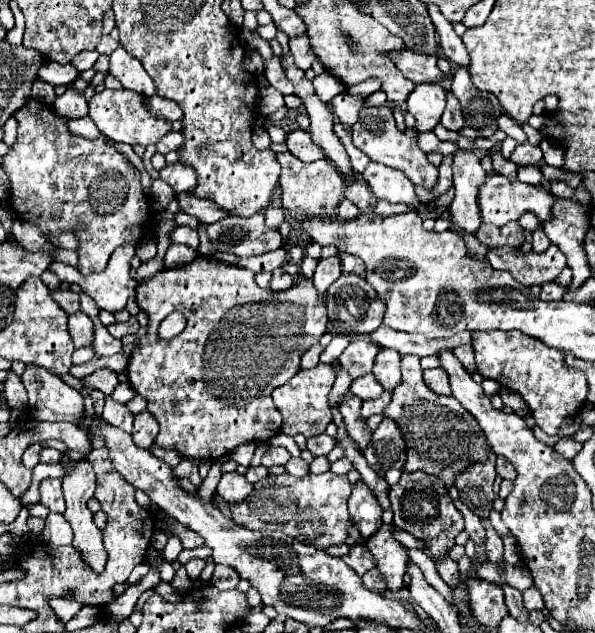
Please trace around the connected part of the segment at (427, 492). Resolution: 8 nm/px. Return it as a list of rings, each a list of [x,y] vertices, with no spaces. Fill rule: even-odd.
[[[423,470],[417,472],[403,472],[399,482],[391,486],[389,490],[389,500],[391,508],[395,512],[393,524],[415,538],[423,540],[431,558],[445,556],[447,550],[455,544],[455,536],[463,530],[463,516],[461,512],[453,506],[453,500],[447,494],[447,488],[439,478],[431,478],[431,474],[423,474]]]

